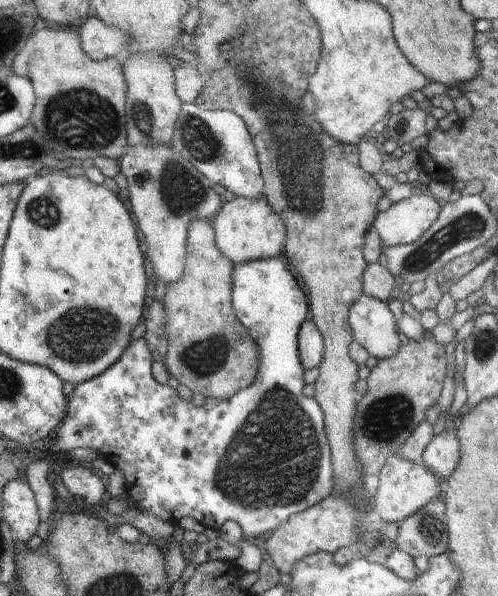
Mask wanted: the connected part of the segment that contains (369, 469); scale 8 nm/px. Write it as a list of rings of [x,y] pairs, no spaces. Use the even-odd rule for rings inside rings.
[[[424,330],[422,337],[416,340],[407,340],[404,347],[390,359],[379,359],[377,365],[370,370],[367,377],[367,392],[361,397],[356,407],[355,420],[353,422],[353,442],[359,462],[363,466],[364,476],[379,474],[388,458],[398,454],[409,435],[426,421],[426,412],[438,402],[440,392],[447,374],[447,363],[444,345],[435,340],[432,330]]]

